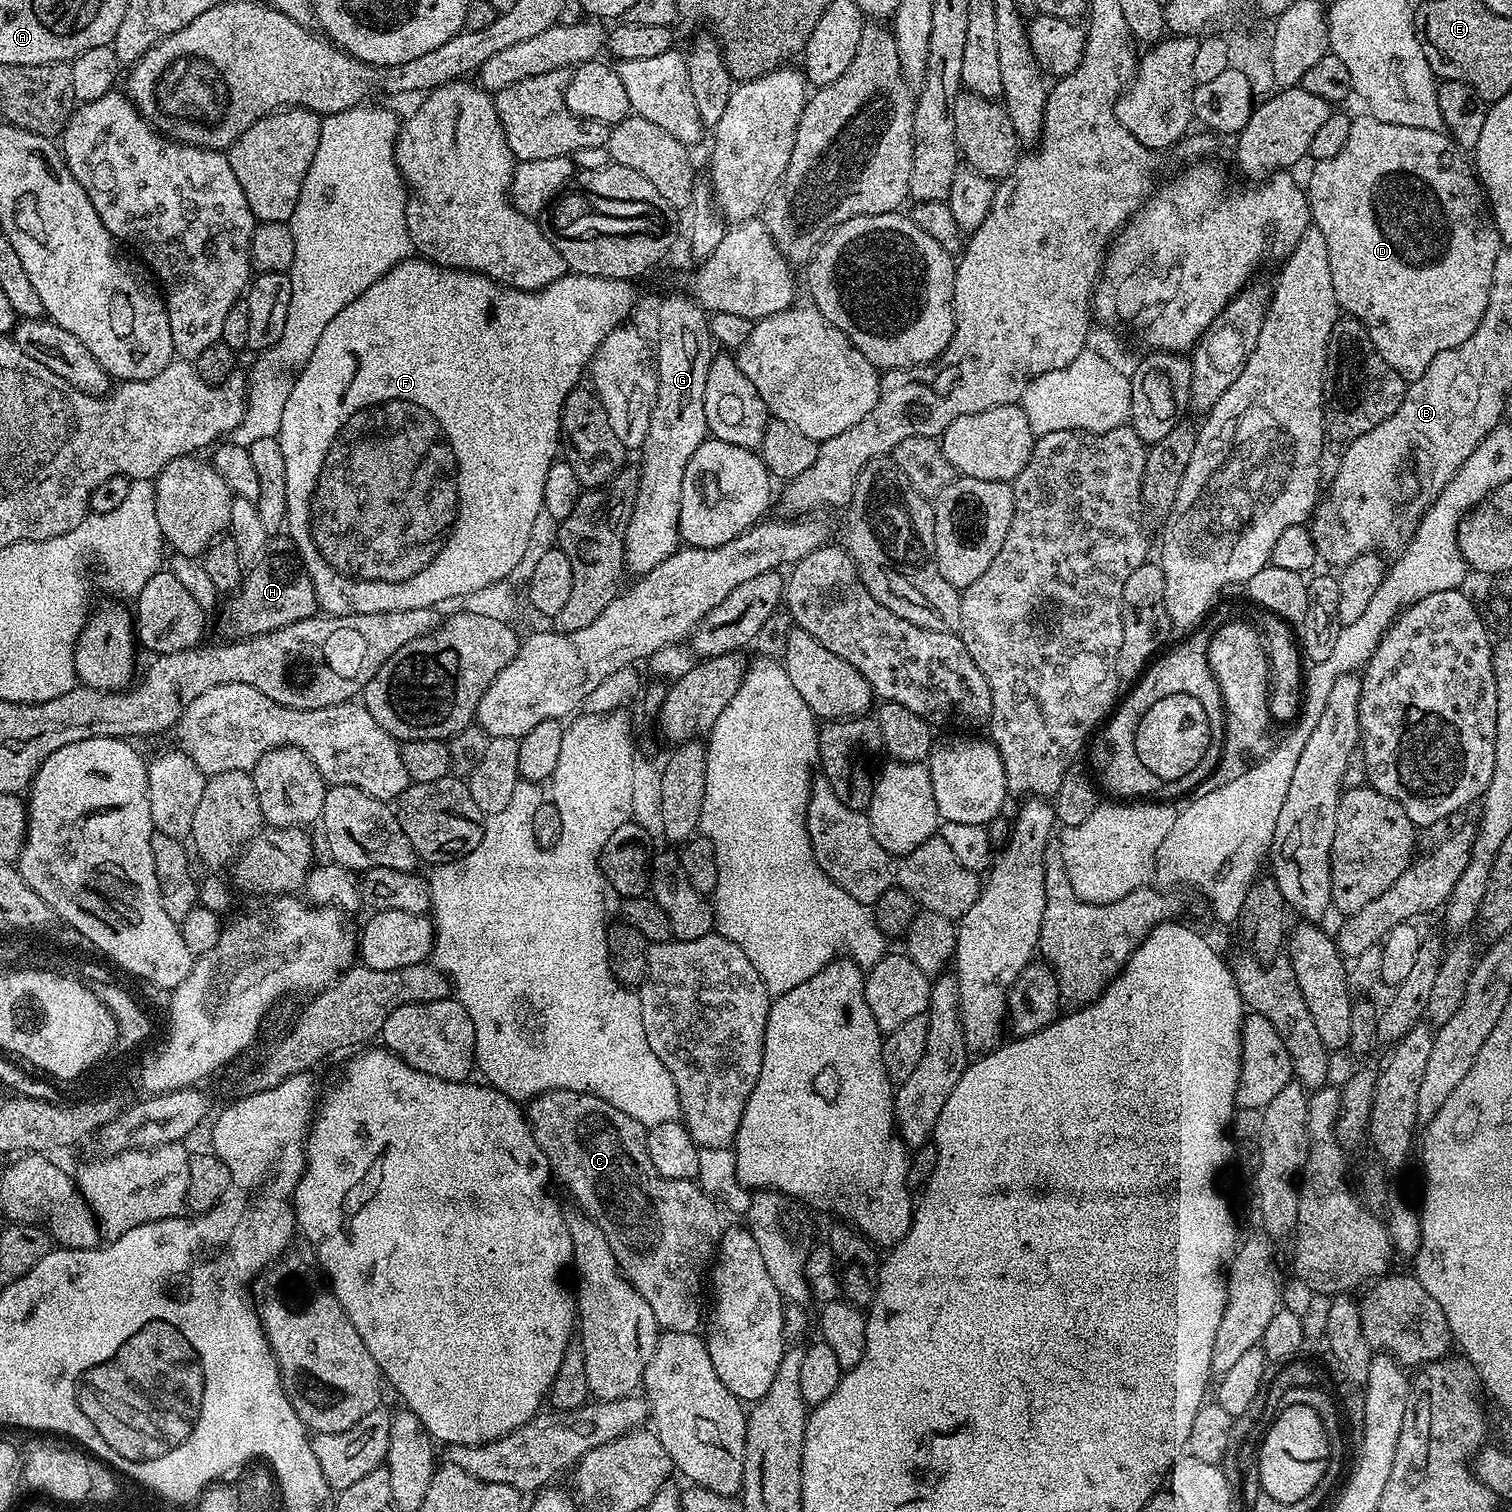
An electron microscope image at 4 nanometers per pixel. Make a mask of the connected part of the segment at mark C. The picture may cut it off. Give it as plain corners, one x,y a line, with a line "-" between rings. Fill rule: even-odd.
574,1090
544,1092
527,1101
526,1115
529,1124
532,1125
532,1133
542,1150
542,1154
546,1154
548,1167
555,1183
557,1180
572,1195
572,1200
576,1203
573,1205
584,1215
590,1217
598,1226
598,1230
602,1230
602,1234
606,1236
606,1242
610,1244
610,1250
614,1252
614,1258
618,1262
620,1271
634,1286
634,1290
638,1290
638,1294
642,1294
642,1298
646,1298
646,1303
650,1305
650,1310
654,1310
654,1318
660,1323
661,1329
664,1332
696,1332
699,1329
699,1324
700,1327
702,1324
700,1295
703,1292
705,1295
706,1292
706,1269
713,1263
716,1248
720,1245
722,1223
720,1224
721,1209
718,1207
717,1201
709,1196
696,1180
662,1178
658,1174
658,1170
654,1170
654,1162
650,1162
650,1154
646,1150
648,1133
644,1125
634,1122
629,1116
622,1114
622,1110
614,1110
614,1106
610,1106
610,1102
602,1102
602,1098
598,1098
594,1094
575,1092

